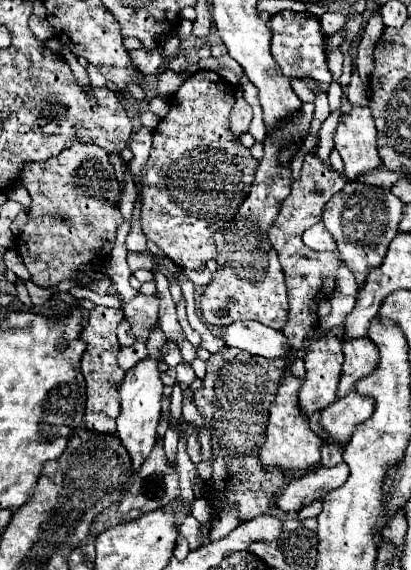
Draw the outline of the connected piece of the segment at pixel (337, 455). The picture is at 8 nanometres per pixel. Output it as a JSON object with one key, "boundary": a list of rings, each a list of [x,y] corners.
{"boundary":[[[345,442],[342,446],[340,445],[332,445],[332,443],[326,443],[324,447],[322,447],[322,465],[324,467],[332,467],[332,465],[338,465],[340,461],[343,461],[343,447],[347,442]]]}

